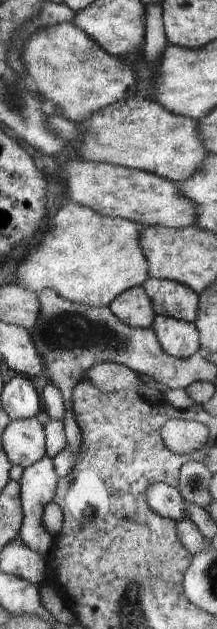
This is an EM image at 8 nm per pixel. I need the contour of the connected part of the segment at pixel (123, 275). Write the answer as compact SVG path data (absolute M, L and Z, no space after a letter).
M66 202L64 209L54 219L54 229L48 239L44 239L42 247L24 263L18 284L39 294L54 287L64 299L74 303L84 303L90 307L110 307L123 291L142 286L149 278L147 258L140 247L140 233L144 228L146 227L129 219L104 217L92 207Z

